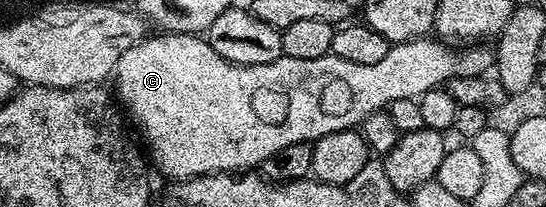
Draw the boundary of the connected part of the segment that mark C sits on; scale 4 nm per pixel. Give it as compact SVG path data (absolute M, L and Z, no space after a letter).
M163 32L158 36L162 37L150 35L147 36L145 41L128 47L128 51L124 51L124 55L120 55L112 77L113 80L118 80L116 97L120 102L121 108L127 114L130 112L134 116L134 121L138 124L138 129L142 132L143 139L146 140L144 149L152 162L153 168L155 165L166 177L178 177L177 180L179 182L188 181L192 177L205 177L207 173L253 170L255 167L261 166L262 162L268 160L272 155L284 151L284 147L313 143L324 135L332 135L336 131L344 131L345 129L361 126L362 120L368 115L383 112L396 99L417 99L423 97L429 89L445 86L446 82L453 77L481 77L489 74L495 68L494 55L489 48L486 50L482 49L486 47L451 47L447 42L435 39L430 35L418 37L414 41L405 41L399 45L391 44L388 55L384 55L384 59L380 59L380 63L368 63L367 65L348 63L348 59L340 59L333 55L314 59L294 59L283 55L280 59L276 59L272 63L264 63L263 65L234 65L228 59L216 55L216 51L212 51L209 40L203 39L201 36L193 33L167 32Z

